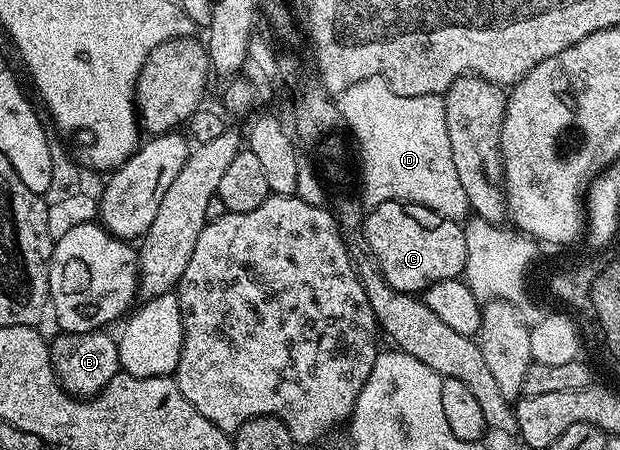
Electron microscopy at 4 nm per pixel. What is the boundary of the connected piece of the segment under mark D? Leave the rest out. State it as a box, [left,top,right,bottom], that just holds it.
[337,78,469,218]

